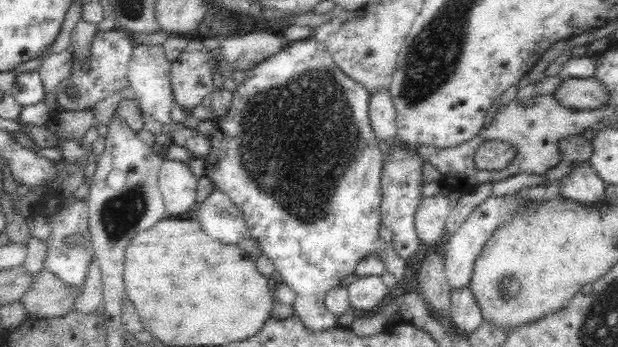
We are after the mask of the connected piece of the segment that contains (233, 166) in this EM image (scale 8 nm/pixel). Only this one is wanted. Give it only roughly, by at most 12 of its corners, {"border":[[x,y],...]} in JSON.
{"border":[[315,38],[245,71],[205,177],[307,331],[379,255],[366,86]]}

